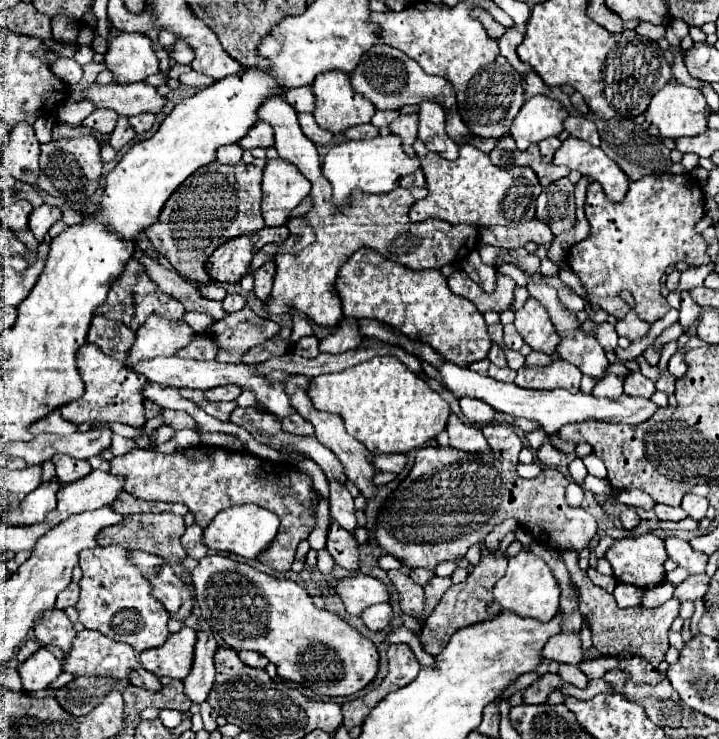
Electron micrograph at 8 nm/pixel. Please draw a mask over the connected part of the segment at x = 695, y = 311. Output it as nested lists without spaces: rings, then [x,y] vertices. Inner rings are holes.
[[[688,292],[682,294],[682,304],[680,304],[680,324],[688,332],[690,326],[698,320],[700,316],[700,306],[690,298]]]

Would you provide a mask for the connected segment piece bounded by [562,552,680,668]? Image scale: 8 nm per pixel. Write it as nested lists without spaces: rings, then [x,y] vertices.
[[[566,552],[562,554],[562,560],[566,562],[572,580],[578,584],[578,594],[580,594],[580,614],[584,618],[584,622],[588,624],[590,632],[592,632],[592,642],[594,648],[604,654],[618,654],[620,652],[632,652],[632,656],[640,656],[646,662],[650,662],[654,668],[660,666],[660,662],[664,662],[666,652],[670,648],[668,644],[668,630],[674,622],[674,618],[678,616],[680,610],[680,602],[676,598],[668,600],[666,604],[658,606],[658,608],[644,608],[644,606],[632,606],[632,608],[618,608],[616,600],[612,594],[608,594],[604,588],[594,586],[586,572],[582,572],[578,568],[578,556],[574,552]]]

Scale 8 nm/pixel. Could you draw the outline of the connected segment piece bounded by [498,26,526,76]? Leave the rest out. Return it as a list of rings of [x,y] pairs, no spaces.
[[[510,26],[510,28],[506,28],[504,36],[498,40],[498,46],[500,46],[500,52],[504,54],[504,58],[524,76],[526,74],[526,64],[520,62],[518,54],[516,54],[516,48],[522,40],[524,40],[524,32],[516,26]]]

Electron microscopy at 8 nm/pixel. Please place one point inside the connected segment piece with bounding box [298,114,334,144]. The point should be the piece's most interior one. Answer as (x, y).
(318, 135)

